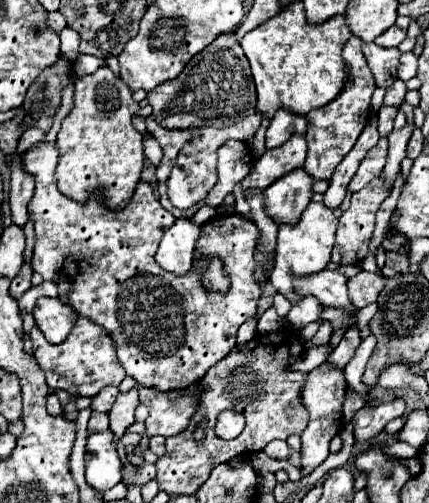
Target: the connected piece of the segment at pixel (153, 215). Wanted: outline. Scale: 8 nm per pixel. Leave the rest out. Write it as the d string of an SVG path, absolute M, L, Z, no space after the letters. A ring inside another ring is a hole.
M38 142L38 144L34 144L34 146L28 150L28 154L24 156L24 168L26 168L30 174L36 176L36 192L34 192L32 202L30 202L30 206L28 206L28 210L30 210L30 214L32 214L34 222L36 222L36 246L34 246L34 256L32 256L32 268L34 268L34 272L38 272L44 280L50 280L50 282L56 282L56 284L58 284L62 278L66 278L66 280L70 282L70 292L68 292L68 302L70 302L70 306L74 306L80 316L84 316L84 318L92 320L94 324L102 326L102 328L112 336L114 346L116 346L116 358L118 358L118 362L122 364L122 368L126 370L126 374L136 380L138 386L156 388L156 390L160 390L160 392L166 392L166 390L172 390L172 388L190 388L190 386L194 386L194 384L202 378L202 374L206 374L206 370L208 370L210 366L214 366L214 362L222 360L222 358L232 350L232 346L236 344L236 332L238 332L240 324L242 324L244 320L256 316L256 304L258 304L258 298L260 298L260 294L262 294L262 286L260 286L260 282L256 280L256 268L258 268L258 260L256 260L258 248L256 248L256 246L258 246L258 238L260 238L258 226L256 226L254 222L250 222L248 218L240 216L240 214L228 214L228 212L224 212L224 214L220 214L220 216L210 218L208 222L202 224L202 234L200 234L200 238L198 238L198 242L196 242L198 246L196 246L196 250L194 250L194 264L192 264L192 268L190 268L184 276L176 276L176 274L164 270L162 266L158 266L158 262L156 262L156 258L154 258L154 256L156 256L156 250L158 250L158 242L160 242L164 230L168 230L168 228L172 226L172 214L162 208L160 200L156 198L156 194L154 194L154 190L152 190L152 186L150 186L148 182L144 182L144 180L138 182L138 186L134 188L134 194L132 194L130 202L128 202L122 210L110 210L108 206L104 206L104 202L102 202L100 196L98 196L98 198L90 198L88 202L76 202L76 200L64 196L64 194L58 190L58 184L56 184L56 176L54 176L56 164L58 164L58 150L56 150L54 144L42 144L42 142ZM214 258L218 258L218 260L222 262L224 274L230 278L230 288L228 288L226 292L208 290L208 288L202 284L202 274L206 274L208 264L210 264L210 260L214 260Z

